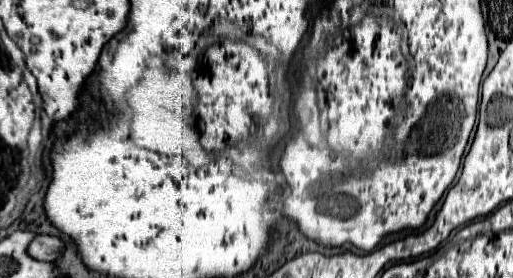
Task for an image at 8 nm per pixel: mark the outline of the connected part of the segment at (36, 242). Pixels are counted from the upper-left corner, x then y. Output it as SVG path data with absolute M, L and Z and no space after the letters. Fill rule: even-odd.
M39 235L29 243L27 255L37 261L53 261L55 257L61 255L61 249L63 249L63 241L59 237Z

